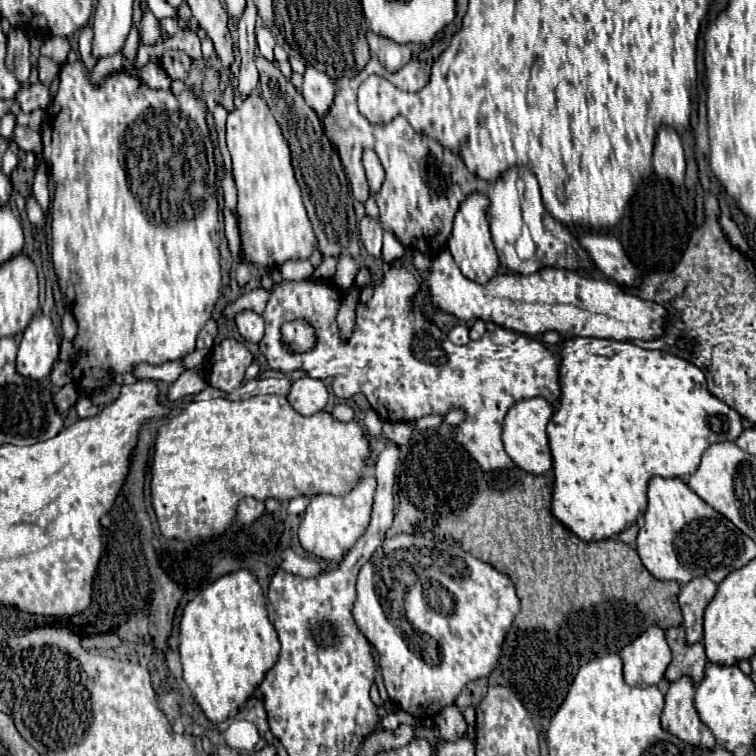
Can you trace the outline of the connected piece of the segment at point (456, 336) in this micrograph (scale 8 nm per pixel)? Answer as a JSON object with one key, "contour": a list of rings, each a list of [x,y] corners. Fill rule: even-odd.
{"contour":[[[459,323],[455,325],[451,331],[449,331],[449,339],[455,343],[455,345],[465,345],[469,341],[469,327],[465,323]]]}

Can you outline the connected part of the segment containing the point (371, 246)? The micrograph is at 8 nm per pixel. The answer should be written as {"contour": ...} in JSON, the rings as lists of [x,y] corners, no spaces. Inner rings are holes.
{"contour":[[[369,215],[363,217],[359,223],[359,233],[361,233],[361,241],[363,241],[367,253],[373,257],[379,257],[381,255],[381,239],[383,239],[383,229],[381,229],[379,221]]]}

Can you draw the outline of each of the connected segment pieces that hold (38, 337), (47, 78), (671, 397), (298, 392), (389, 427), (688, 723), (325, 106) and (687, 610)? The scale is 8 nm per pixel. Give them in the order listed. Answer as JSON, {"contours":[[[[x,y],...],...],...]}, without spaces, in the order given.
{"contours":[[[[35,315],[19,345],[17,371],[31,379],[47,377],[59,355],[59,341],[53,319],[47,315]]],[[[51,57],[39,59],[39,79],[43,83],[51,83],[57,77],[57,63]]],[[[571,337],[563,339],[561,343],[561,363],[559,363],[559,383],[561,383],[561,401],[557,411],[553,413],[551,421],[547,423],[547,437],[549,437],[549,449],[553,459],[553,501],[551,501],[551,513],[553,517],[563,523],[567,529],[571,529],[579,539],[583,541],[601,541],[619,535],[623,529],[633,525],[637,517],[647,509],[647,483],[651,477],[689,477],[697,471],[703,451],[719,441],[735,441],[739,433],[743,431],[741,415],[727,407],[723,401],[713,397],[707,391],[705,375],[699,367],[693,363],[687,363],[685,359],[679,359],[665,351],[647,351],[633,343],[623,341],[611,341],[611,339],[595,339],[595,337]]],[[[303,377],[293,381],[291,391],[287,395],[291,407],[301,413],[301,415],[315,415],[317,411],[323,411],[329,399],[327,387],[323,381],[319,379],[311,379],[311,377]]],[[[385,423],[383,425],[383,437],[389,443],[395,443],[399,447],[409,441],[411,431],[413,431],[413,423]]],[[[681,677],[669,685],[665,693],[665,709],[661,715],[661,725],[667,733],[687,741],[689,745],[699,745],[701,749],[713,749],[715,737],[701,723],[695,707],[693,707],[695,685],[689,677]]],[[[311,65],[307,67],[307,71],[303,75],[303,97],[305,97],[307,105],[311,105],[311,109],[315,109],[315,113],[321,119],[331,111],[337,91],[339,89],[335,85],[335,79],[317,71]]],[[[695,577],[681,587],[679,605],[683,613],[683,627],[687,633],[687,643],[699,643],[703,639],[703,611],[713,599],[717,585],[707,577]]]]}

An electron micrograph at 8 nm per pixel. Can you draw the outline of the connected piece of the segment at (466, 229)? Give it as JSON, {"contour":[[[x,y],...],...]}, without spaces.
{"contour":[[[473,193],[469,195],[457,215],[455,215],[455,221],[453,221],[453,233],[449,237],[449,251],[457,263],[457,267],[461,269],[461,273],[475,281],[475,283],[487,283],[491,277],[497,275],[497,269],[499,269],[499,257],[497,257],[497,249],[493,245],[493,237],[491,237],[491,231],[489,231],[489,221],[487,221],[487,195],[483,193]]]}

